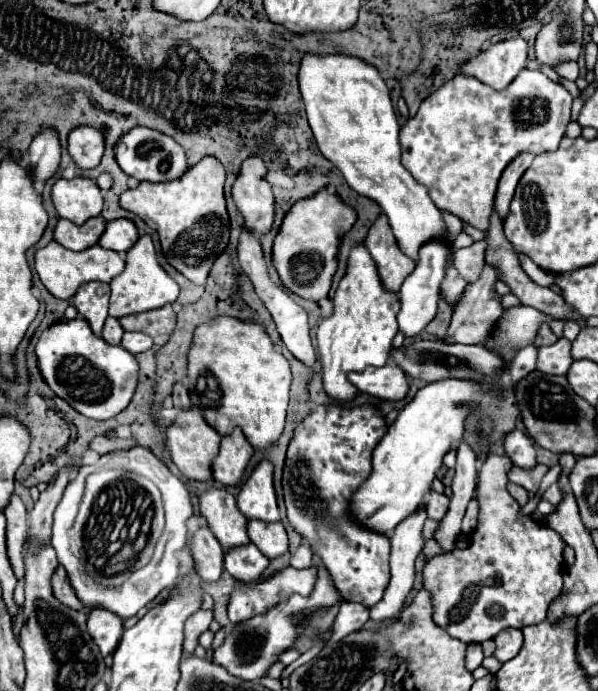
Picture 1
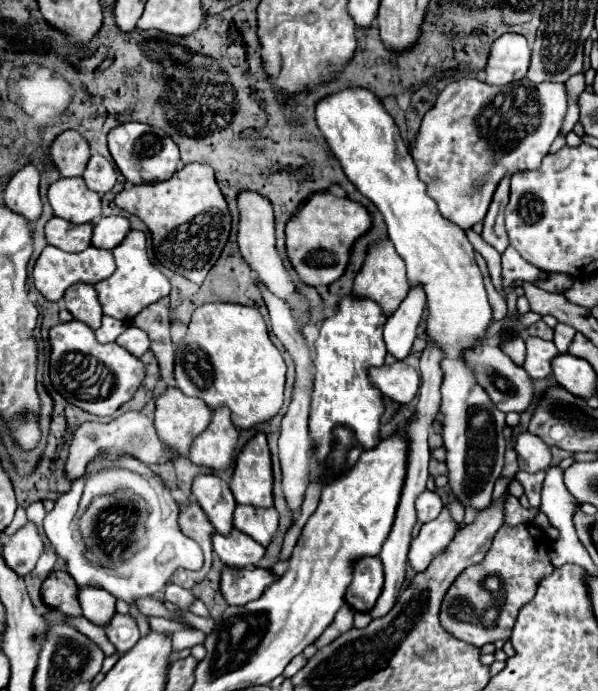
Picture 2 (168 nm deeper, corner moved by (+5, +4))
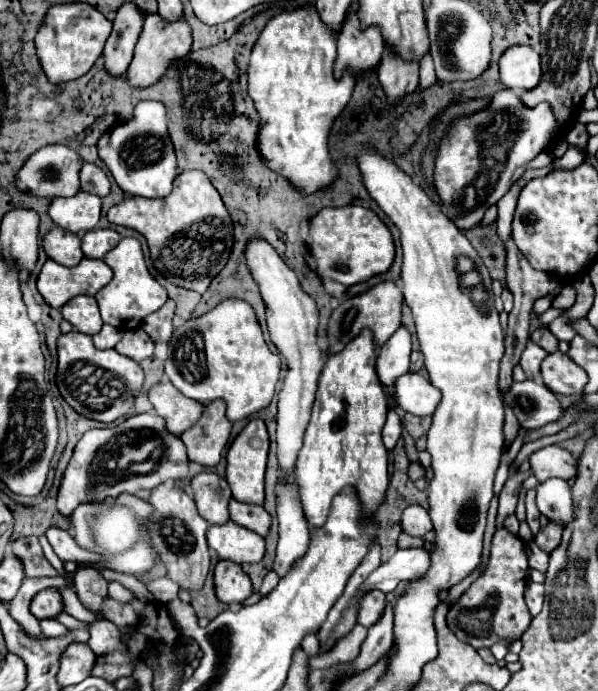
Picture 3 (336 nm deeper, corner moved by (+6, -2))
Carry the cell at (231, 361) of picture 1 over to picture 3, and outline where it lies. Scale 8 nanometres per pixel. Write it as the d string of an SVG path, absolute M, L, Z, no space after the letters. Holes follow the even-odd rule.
M225 299L205 315L189 319L173 333L165 361L165 375L185 397L203 405L223 399L231 423L247 419L271 403L279 373L281 359L271 353L255 311L241 299ZM197 335L201 335L201 345L197 345Z

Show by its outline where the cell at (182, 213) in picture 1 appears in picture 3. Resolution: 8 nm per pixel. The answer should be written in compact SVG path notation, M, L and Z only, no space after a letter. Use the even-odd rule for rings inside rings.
M183 171L173 181L173 191L163 199L147 199L147 197L125 197L121 203L109 209L107 219L113 225L125 225L139 231L149 245L151 259L155 269L173 285L191 289L197 293L205 293L211 279L225 267L231 247L233 247L233 221L215 191L213 183L207 179L203 171Z

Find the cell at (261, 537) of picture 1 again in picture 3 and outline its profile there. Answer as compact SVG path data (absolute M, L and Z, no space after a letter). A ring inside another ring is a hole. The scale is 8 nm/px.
M231 499L229 513L231 513L233 523L237 523L261 537L267 537L269 527L271 527L271 515L261 505L249 505L249 503L239 503L239 501Z

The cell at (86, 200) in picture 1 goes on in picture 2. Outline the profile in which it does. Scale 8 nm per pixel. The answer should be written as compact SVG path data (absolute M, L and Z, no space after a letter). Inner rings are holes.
M82 177L58 179L48 189L54 215L70 223L90 223L100 217L100 195L90 191Z

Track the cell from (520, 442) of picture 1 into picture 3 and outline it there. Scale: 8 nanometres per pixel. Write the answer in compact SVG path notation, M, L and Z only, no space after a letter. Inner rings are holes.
M549 445L549 447L535 451L529 457L529 463L531 463L531 473L537 477L539 483L551 477L571 479L577 475L577 461L571 457L569 451L557 445Z

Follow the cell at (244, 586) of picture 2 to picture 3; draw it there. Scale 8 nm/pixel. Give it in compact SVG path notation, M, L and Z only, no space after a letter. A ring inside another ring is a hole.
M219 561L215 567L215 593L219 601L227 605L243 603L253 593L253 585L247 573L235 563Z

